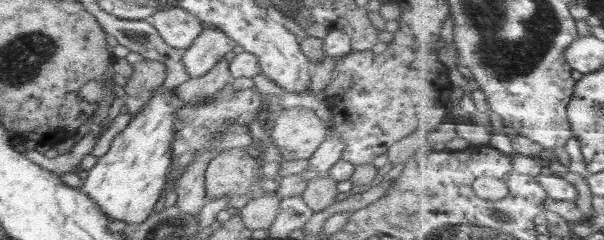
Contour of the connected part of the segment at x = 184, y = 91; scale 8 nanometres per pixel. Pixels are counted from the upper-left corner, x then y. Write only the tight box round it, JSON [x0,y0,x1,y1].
[173,57,231,103]

